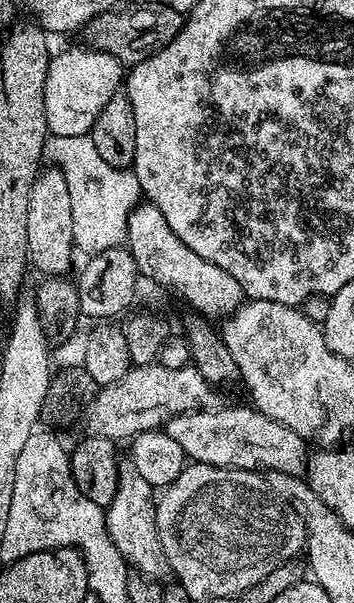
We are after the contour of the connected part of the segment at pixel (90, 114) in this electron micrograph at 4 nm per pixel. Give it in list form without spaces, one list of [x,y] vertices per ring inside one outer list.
[[[93,48],[70,49],[49,60],[43,85],[43,109],[51,136],[74,137],[89,134],[102,109],[121,90],[126,71],[121,60]]]

